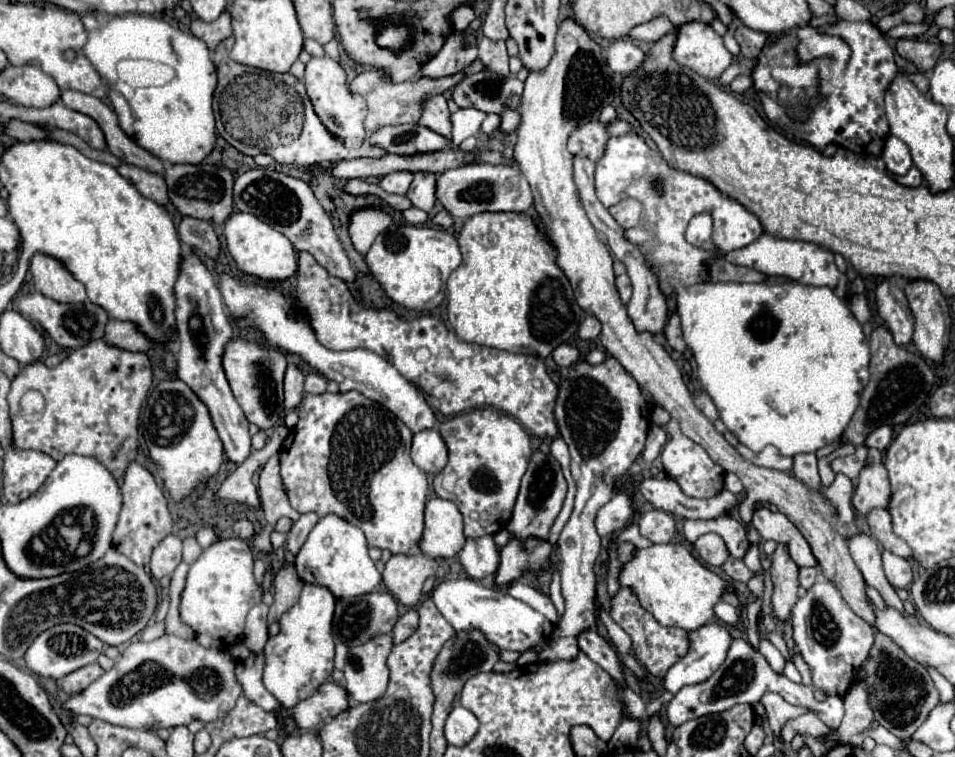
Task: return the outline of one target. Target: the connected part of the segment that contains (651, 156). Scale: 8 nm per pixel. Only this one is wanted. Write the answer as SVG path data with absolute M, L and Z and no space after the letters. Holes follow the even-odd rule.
M640 135L610 137L604 157L596 163L596 195L606 209L628 197L638 197L638 201L642 201L644 205L642 225L650 231L650 239L636 246L651 267L672 263L676 267L674 273L674 277L678 277L676 281L684 285L708 281L708 271L704 261L712 257L710 251L696 249L684 239L684 229L694 215L700 213L712 215L714 245L718 247L720 253L742 249L750 245L754 239L758 239L764 231L756 215L752 215L738 201L724 197L706 179L668 167L668 163L656 151L652 151ZM662 195L666 195L666 199L662 199Z

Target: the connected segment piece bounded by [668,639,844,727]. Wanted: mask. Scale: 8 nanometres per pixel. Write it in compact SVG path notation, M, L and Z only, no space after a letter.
M734 639L724 665L708 681L698 683L698 685L686 685L674 695L674 699L668 705L668 721L670 721L670 725L676 727L676 725L682 725L684 721L690 721L690 719L696 719L696 717L702 717L708 713L726 711L738 703L752 705L752 703L760 701L766 691L782 695L784 701L788 701L790 705L800 705L800 707L812 709L828 727L838 727L844 717L844 705L838 695L828 697L822 703L816 701L812 687L806 687L802 683L792 683L782 673L776 673L770 667L770 663L766 661L766 657L758 649L754 649L746 639Z

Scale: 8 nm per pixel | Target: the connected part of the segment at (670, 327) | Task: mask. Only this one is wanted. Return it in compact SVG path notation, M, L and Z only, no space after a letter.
M670 313L668 315L668 321L664 325L664 337L666 337L666 343L674 349L674 351L684 351L686 349L686 343L684 343L684 337L682 337L682 329L680 329L680 319L676 313Z

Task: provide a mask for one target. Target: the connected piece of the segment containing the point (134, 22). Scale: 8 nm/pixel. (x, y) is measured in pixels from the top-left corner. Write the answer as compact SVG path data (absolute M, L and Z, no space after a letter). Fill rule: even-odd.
M118 15L118 17L110 17L102 29L88 33L84 55L90 59L90 63L100 73L102 82L108 89L110 106L118 115L120 127L134 143L138 143L142 149L146 149L154 157L168 161L168 163L198 165L212 153L212 149L216 147L216 119L212 111L212 101L214 101L218 75L216 75L216 65L210 59L210 51L206 43L202 43L202 39L194 37L192 33L184 33L178 27L170 27L168 23L158 21L150 15ZM122 59L150 59L150 61L168 63L176 69L176 77L164 87L132 89L124 85L116 75L116 65Z

